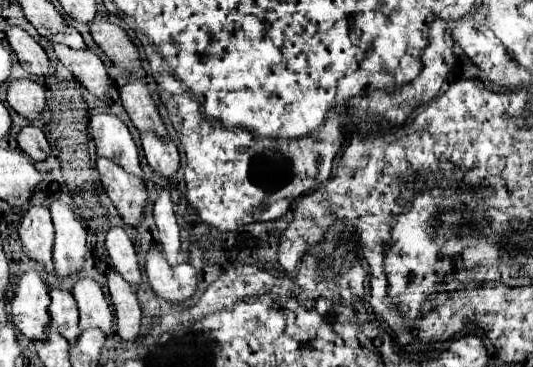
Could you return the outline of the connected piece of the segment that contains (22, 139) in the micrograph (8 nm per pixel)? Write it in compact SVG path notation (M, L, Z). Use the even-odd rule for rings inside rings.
M34 125L22 127L16 135L16 141L18 141L18 147L28 157L32 157L32 161L44 161L50 153L50 145L40 127L34 127Z

